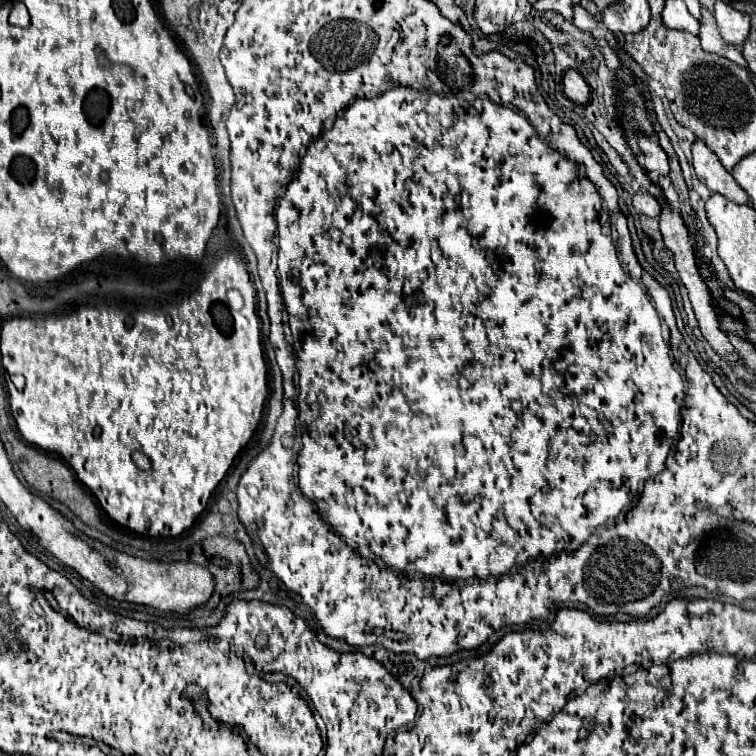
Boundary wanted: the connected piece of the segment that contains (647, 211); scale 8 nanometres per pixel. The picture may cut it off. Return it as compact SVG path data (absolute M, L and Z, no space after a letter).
M640 189L634 197L632 197L634 209L638 213L644 213L648 217L658 217L660 215L660 203L656 201L654 195L650 195L646 189Z

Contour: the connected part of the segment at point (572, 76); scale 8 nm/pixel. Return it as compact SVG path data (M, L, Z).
M568 70L562 77L563 91L574 103L586 103L590 99L591 88L576 70Z

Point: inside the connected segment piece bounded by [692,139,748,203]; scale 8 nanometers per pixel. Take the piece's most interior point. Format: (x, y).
(710, 172)

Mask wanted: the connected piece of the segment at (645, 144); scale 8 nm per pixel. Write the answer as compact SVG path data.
M638 135L638 147L644 153L648 173L652 173L652 175L668 175L668 171L670 171L668 157L666 157L664 149L658 145L656 139L650 139L646 135Z

